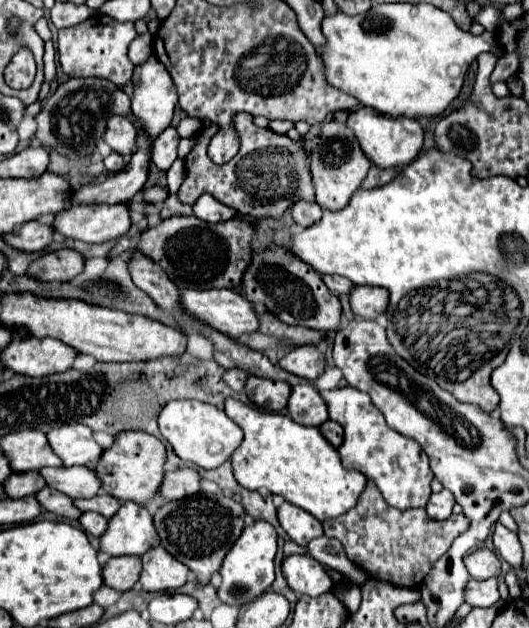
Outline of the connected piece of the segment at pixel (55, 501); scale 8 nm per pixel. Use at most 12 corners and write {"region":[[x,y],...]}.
{"region":[[45,488],[37,494],[45,510],[77,520],[83,512],[67,494]]}

